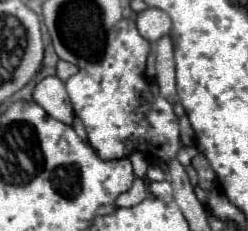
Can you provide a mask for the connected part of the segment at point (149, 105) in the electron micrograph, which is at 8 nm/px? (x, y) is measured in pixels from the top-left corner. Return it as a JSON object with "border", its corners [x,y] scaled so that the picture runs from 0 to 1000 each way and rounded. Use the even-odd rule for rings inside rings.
{"border":[[[488,82],[440,134],[431,221],[423,221],[415,264],[351,281],[310,325],[294,325],[286,342],[262,351],[286,455],[294,455],[302,489],[310,489],[310,506],[327,506],[327,524],[335,524],[335,541],[351,558],[359,619],[391,645],[399,680],[423,680],[423,688],[512,680],[536,645],[569,645],[569,654],[593,654],[593,662],[641,662],[649,654],[641,636],[657,636],[673,619],[681,654],[649,662],[649,688],[681,688],[730,636],[714,506],[698,498],[698,481],[673,489],[673,481],[625,472],[617,446],[641,429],[641,385],[625,368],[609,368],[609,359],[585,351],[585,264],[593,264],[601,212],[609,212],[609,195],[601,195],[601,177],[585,177],[552,143],[544,91],[536,82]]]}

